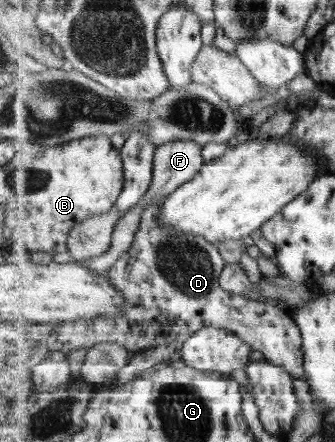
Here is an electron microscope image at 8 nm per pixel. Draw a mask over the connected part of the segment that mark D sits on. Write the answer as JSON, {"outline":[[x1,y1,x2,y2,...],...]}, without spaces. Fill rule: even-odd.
{"outline":[[168,198,156,200,156,202,151,200,152,204,148,204,146,210,142,212,141,227,134,237,131,249,123,254,123,257,119,258,108,272,113,285,119,287,125,295,124,314,115,319,104,317,57,325,53,327,53,333,49,335,49,339,45,340,41,351,60,351,68,354,77,348,88,350,108,340,125,347,132,354,155,346,169,346,169,344,177,344,180,350,183,344,198,330,205,327,217,327,233,331,249,343,253,350,261,352,266,360,275,363,275,366,283,366,285,370,291,372,293,378,307,381,307,371,303,365,305,357,303,357,302,330,295,323,289,310,286,307,273,307,257,300,251,300,241,293,231,293,231,291,225,290,219,282,219,276,221,276,226,262,220,254,218,246,193,234,184,234,179,230,174,230,170,225,163,225,164,222,160,220,160,217,162,216,162,207]]}

